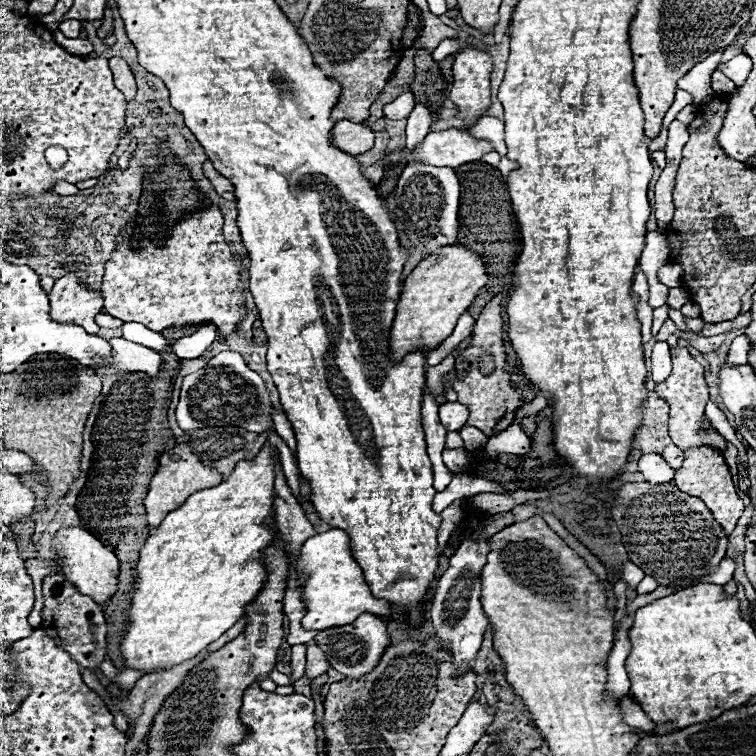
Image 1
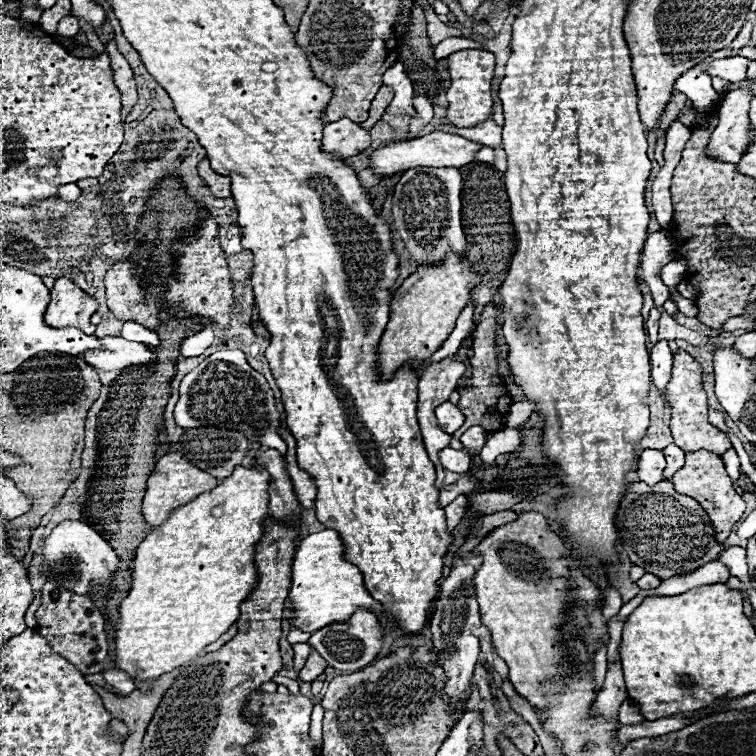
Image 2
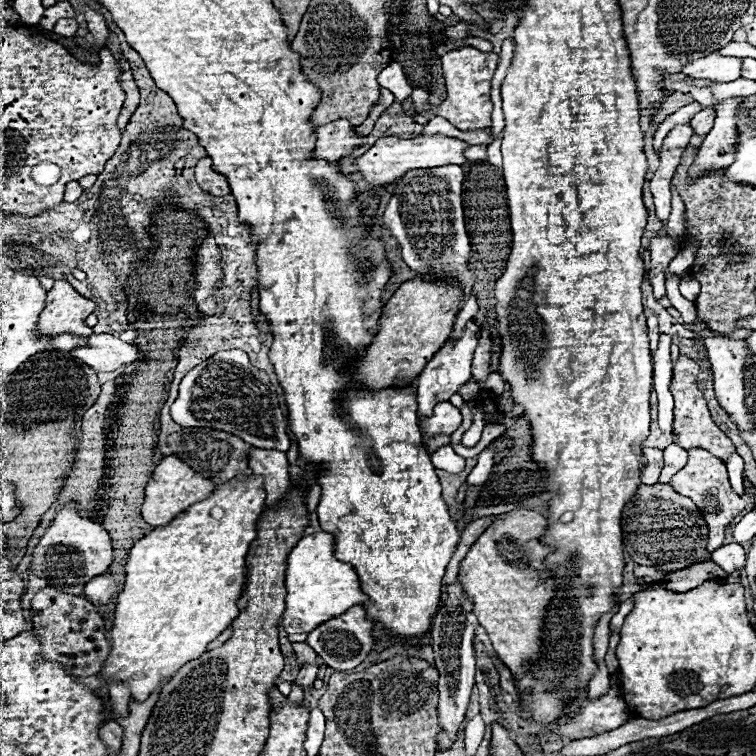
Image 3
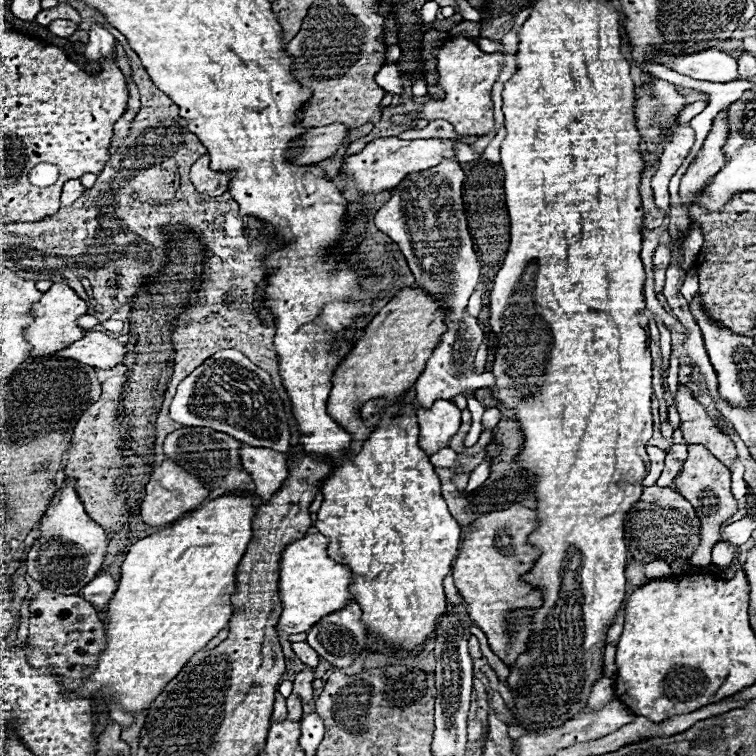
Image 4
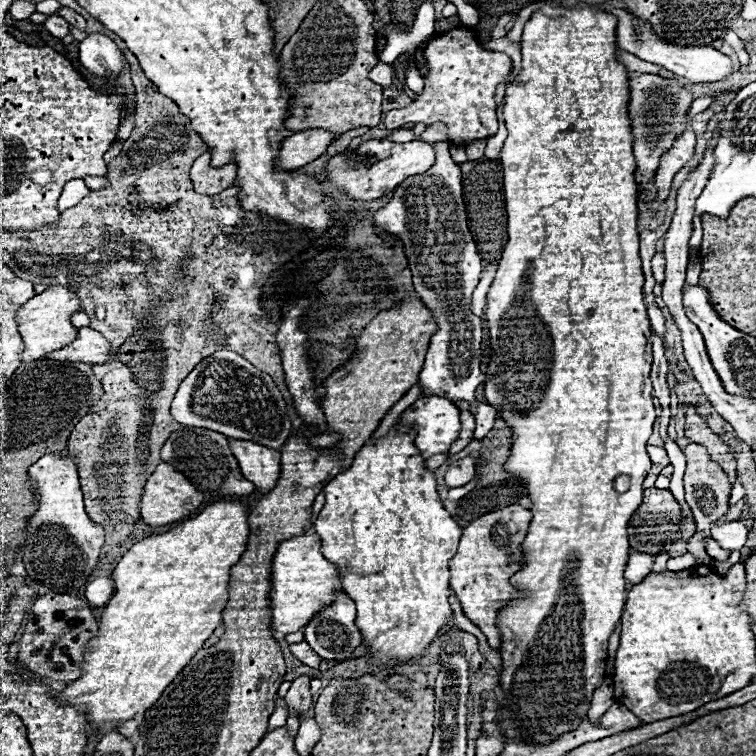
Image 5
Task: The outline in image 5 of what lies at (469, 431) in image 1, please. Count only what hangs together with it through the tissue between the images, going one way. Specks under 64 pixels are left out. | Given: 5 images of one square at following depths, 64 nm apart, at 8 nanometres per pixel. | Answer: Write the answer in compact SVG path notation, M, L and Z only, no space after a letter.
M444 142L440 148L436 148L436 164L430 170L406 178L394 190L392 200L384 208L376 210L374 222L382 230L402 240L406 258L410 260L416 294L438 320L438 332L432 336L418 380L422 396L468 400L472 404L472 414L476 414L474 392L486 380L486 376L480 372L478 362L482 320L470 312L470 296L480 282L482 260L468 230L462 200L462 172L450 158L446 146L448 144Z

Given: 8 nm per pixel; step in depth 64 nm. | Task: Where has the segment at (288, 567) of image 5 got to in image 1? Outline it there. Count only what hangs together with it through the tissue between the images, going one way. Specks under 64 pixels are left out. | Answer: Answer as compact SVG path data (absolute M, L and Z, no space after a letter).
M340 528L308 538L300 550L300 560L296 564L296 570L308 574L302 586L304 602L308 606L308 612L302 618L302 626L308 630L326 630L332 626L346 626L346 624L352 624L360 614L366 614L366 612L378 618L390 616L390 602L378 600L372 596L364 580L362 568L356 564L352 556L350 538Z

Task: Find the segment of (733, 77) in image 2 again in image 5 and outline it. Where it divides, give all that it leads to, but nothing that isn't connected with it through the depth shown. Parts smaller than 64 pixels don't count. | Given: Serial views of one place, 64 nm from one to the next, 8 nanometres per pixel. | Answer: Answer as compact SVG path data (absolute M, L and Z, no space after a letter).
M600 4L606 12L610 14L616 14L618 16L618 28L616 28L616 38L618 38L618 48L624 48L626 52L646 60L646 62L652 62L652 64L660 64L668 70L672 70L674 74L682 76L682 78L688 78L690 82L698 84L698 82L718 82L718 80L724 80L726 76L730 76L734 70L732 70L732 60L714 50L712 46L690 46L690 48L680 48L680 46L674 46L674 44L668 44L660 38L656 38L656 34L644 26L642 22L638 22L632 14L628 14L626 10L618 10L618 8L612 8L608 4Z

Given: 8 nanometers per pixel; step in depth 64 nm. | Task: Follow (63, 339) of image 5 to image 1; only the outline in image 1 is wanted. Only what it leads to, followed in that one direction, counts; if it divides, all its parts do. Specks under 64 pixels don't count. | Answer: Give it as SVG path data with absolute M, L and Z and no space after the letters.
M66 274L56 280L50 298L50 316L56 322L72 322L88 334L96 334L100 326L94 322L104 308L104 298L80 282L78 274Z

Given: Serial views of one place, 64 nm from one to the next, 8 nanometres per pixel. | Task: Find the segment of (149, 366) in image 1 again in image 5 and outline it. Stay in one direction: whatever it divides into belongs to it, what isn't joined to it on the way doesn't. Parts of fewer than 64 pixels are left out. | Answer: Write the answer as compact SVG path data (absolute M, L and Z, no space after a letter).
M80 328L78 338L72 344L50 352L46 358L58 360L58 362L106 364L106 362L112 362L116 354L118 354L118 348L114 348L100 332L92 328Z

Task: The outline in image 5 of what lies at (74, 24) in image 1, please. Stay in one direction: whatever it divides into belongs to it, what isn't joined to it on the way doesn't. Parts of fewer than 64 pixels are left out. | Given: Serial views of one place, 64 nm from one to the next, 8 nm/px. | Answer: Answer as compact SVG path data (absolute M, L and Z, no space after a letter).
M50 16L50 18L44 22L44 26L46 26L46 30L48 30L52 36L56 36L56 38L64 38L64 36L70 34L70 24L68 24L64 18L60 18L60 16Z

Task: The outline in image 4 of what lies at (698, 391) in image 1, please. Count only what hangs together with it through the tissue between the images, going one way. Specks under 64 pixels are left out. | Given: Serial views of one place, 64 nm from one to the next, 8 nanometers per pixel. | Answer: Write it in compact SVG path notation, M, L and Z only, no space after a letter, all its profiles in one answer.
M680 364L678 390L674 396L678 414L680 414L678 430L682 432L686 446L702 444L704 448L710 450L710 454L714 454L724 466L730 468L732 460L736 458L734 442L716 428L716 424L708 416L704 404L700 404L696 400L696 396L690 388L686 388L686 384L690 384L690 380L692 380L692 372L694 372L692 364Z

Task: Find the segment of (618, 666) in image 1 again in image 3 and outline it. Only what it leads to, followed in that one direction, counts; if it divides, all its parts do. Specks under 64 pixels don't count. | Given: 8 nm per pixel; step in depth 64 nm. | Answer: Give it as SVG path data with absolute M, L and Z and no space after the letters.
M618 672L612 674L610 680L612 680L612 686L606 694L588 702L572 722L568 722L566 726L554 728L552 734L560 736L564 742L570 742L570 740L580 740L580 738L592 738L592 736L598 736L598 734L604 734L622 726L628 714L624 712L626 702L620 690Z

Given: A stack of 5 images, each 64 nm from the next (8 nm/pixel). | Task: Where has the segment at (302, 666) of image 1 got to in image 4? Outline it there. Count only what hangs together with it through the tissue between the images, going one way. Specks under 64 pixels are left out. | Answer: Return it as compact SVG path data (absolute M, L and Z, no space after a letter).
M294 642L294 644L292 644L292 650L294 650L294 654L296 654L306 666L312 666L312 668L318 666L320 658L318 658L318 654L316 654L306 642Z

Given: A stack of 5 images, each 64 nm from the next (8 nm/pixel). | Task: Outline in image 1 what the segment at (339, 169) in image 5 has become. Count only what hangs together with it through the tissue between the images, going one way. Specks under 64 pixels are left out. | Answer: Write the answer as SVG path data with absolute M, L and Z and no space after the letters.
M450 128L442 132L430 132L426 140L412 152L400 150L392 152L384 158L386 166L394 166L398 162L420 160L432 166L462 166L466 162L480 160L484 154L492 152L494 146L488 140L476 138L468 132L468 128Z

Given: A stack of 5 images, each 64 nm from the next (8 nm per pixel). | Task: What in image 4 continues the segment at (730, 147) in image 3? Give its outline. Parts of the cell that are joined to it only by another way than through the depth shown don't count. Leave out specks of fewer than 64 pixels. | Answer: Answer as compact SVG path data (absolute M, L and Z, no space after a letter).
M724 108L714 118L714 126L712 126L710 134L706 136L698 156L694 158L694 162L688 166L686 174L682 176L680 198L682 198L684 210L688 210L688 206L692 204L694 194L706 184L706 180L710 180L724 166L726 158L722 156L722 146L728 140L728 134L730 134L728 108Z

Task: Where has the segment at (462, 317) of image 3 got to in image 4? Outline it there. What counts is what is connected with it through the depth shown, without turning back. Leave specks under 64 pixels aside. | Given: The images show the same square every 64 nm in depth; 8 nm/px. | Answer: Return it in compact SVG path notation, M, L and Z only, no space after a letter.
M482 284L482 286L478 286L478 290L470 296L470 302L468 302L468 306L466 306L466 314L470 314L470 316L478 316L478 314L480 314L480 308L482 308L480 298L482 298L484 290L486 290L486 286Z

